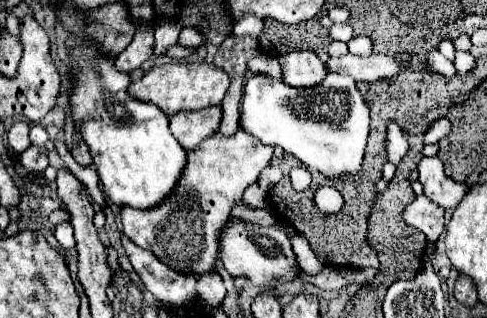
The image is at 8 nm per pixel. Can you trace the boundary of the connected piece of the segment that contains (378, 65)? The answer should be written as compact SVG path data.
M345 54L339 58L329 58L327 70L375 84L379 80L393 78L397 72L401 72L407 66L407 60L409 60L407 54L401 54L397 58L389 58L383 54L373 54L371 58Z

